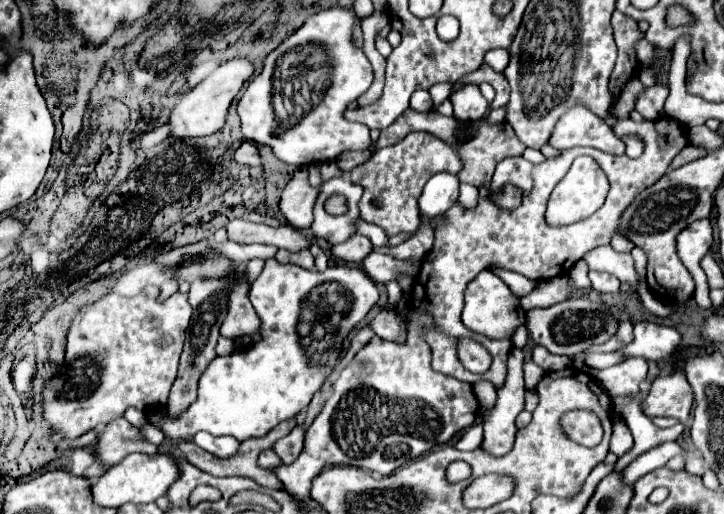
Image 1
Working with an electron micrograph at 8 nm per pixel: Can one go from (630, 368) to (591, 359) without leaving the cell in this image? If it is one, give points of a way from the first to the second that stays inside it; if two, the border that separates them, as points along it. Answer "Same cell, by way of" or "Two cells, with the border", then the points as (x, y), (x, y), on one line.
Two cells, with the border (600, 371), (611, 366), (615, 366), (616, 364), (621, 364), (629, 357)

